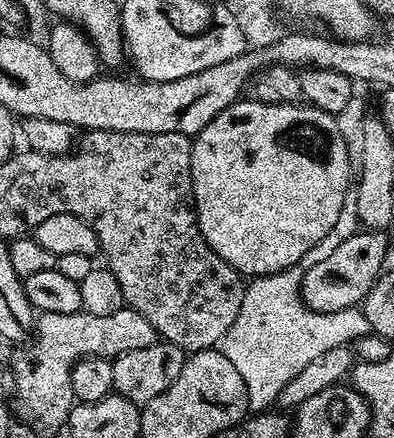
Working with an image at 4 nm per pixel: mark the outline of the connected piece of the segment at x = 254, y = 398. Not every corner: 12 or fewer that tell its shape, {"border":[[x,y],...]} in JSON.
{"border":[[305,268],[253,278],[218,349],[263,413],[322,353],[373,334],[310,309]]}

